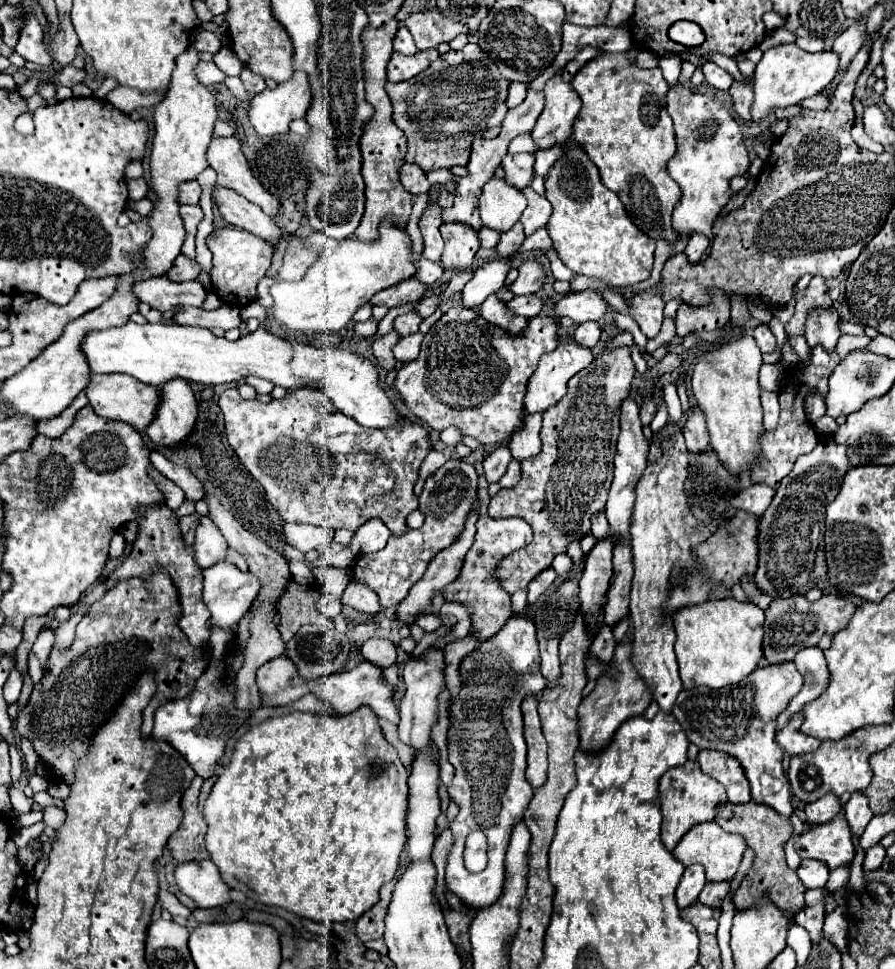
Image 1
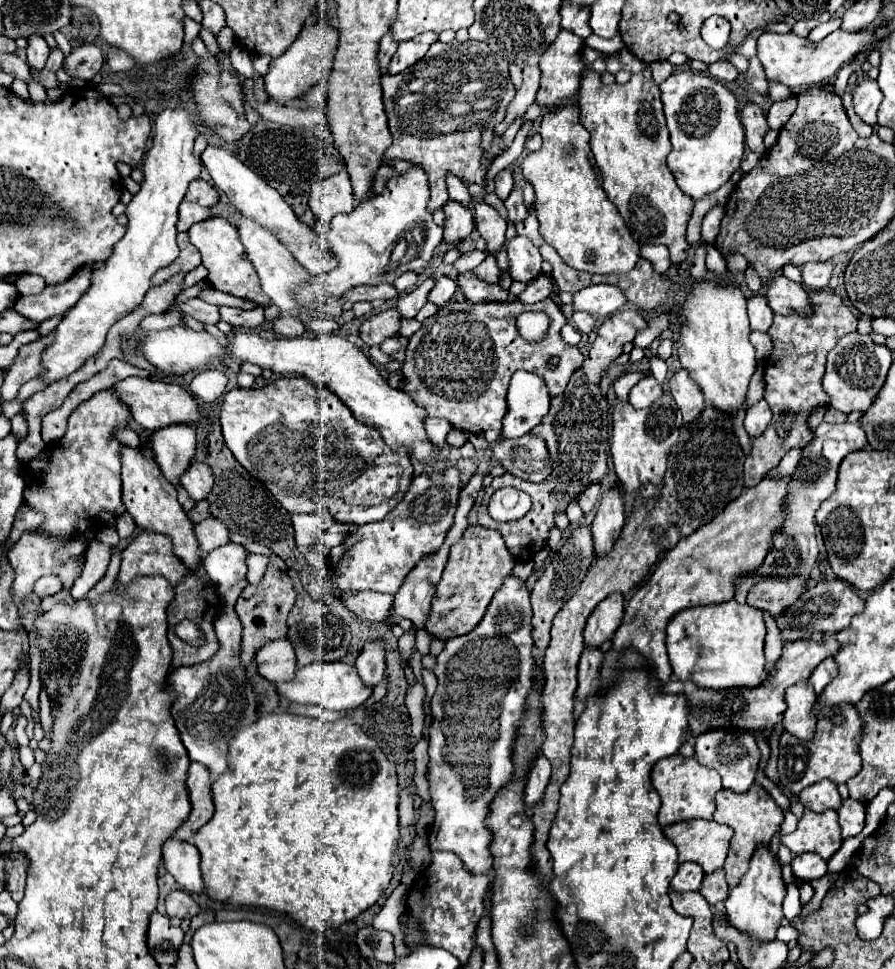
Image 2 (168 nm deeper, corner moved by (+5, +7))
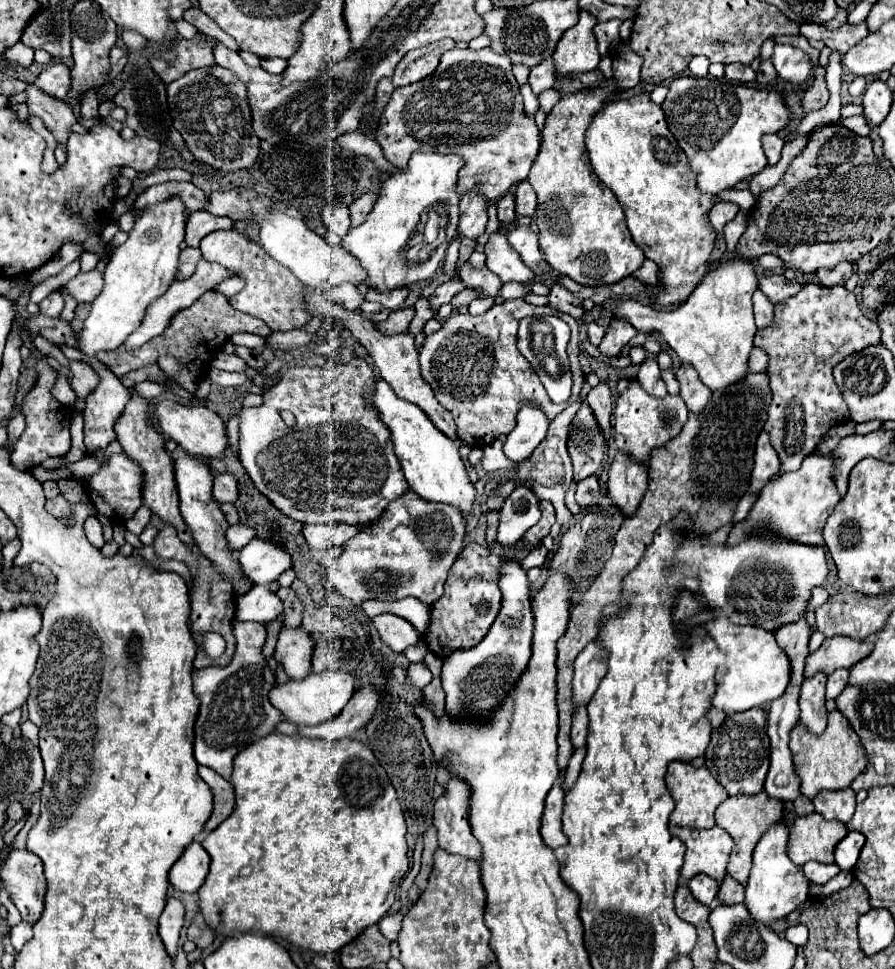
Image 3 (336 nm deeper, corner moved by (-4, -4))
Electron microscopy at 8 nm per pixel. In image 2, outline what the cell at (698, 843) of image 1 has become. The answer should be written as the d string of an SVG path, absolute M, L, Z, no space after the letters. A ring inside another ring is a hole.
M686 820L664 828L668 840L674 842L680 856L678 862L696 862L702 870L714 872L724 866L732 830L714 820Z

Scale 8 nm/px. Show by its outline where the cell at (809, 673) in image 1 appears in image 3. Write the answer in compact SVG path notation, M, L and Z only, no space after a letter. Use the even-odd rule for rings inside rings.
M837 669L835 673L831 673L827 681L827 699L835 699L845 689L847 679L849 679L849 669Z

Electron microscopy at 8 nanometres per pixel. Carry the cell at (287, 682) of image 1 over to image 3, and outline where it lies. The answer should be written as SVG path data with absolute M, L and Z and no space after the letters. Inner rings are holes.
M301 627L295 631L281 631L275 647L275 661L283 665L289 679L305 679L311 671L313 643Z

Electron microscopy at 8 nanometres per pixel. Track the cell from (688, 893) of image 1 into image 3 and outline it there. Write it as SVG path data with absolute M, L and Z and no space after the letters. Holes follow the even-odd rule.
M705 873L695 875L687 885L689 885L693 897L703 905L711 905L717 891L719 891L719 883L715 879L711 879L709 875L705 875Z

